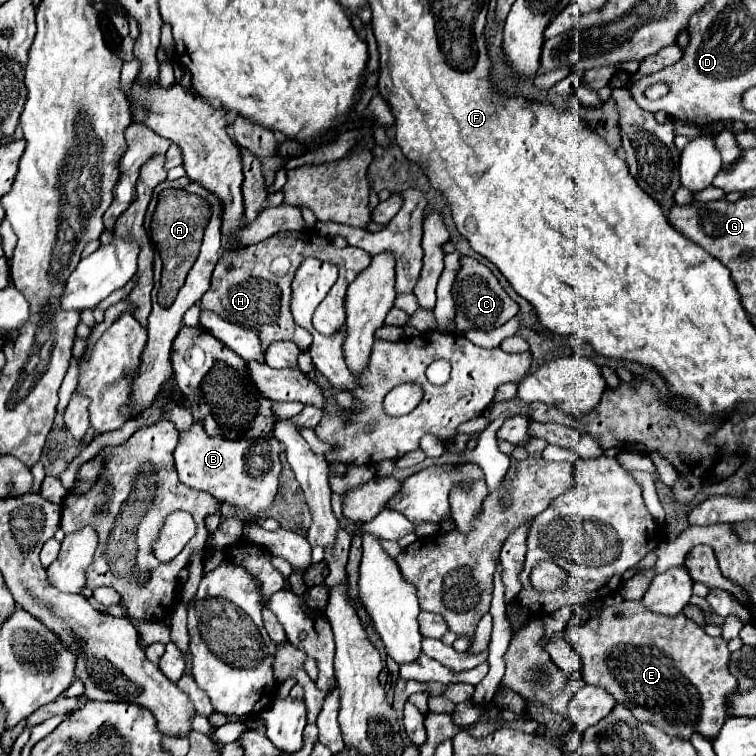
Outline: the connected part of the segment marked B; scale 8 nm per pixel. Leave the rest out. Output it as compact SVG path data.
M195 421L191 431L183 431L179 435L179 443L175 449L175 465L177 465L177 473L183 485L197 489L197 491L205 491L223 503L235 505L237 511L249 513L251 515L249 523L253 523L255 517L261 517L263 511L273 503L273 497L279 487L279 473L281 473L279 441L273 435L269 435L269 439L237 439L237 441L211 437L205 433L201 421Z

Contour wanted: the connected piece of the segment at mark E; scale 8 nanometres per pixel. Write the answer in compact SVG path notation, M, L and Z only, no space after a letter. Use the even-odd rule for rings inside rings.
M623 601L603 609L587 623L567 627L565 639L579 653L583 677L587 683L605 687L621 705L627 705L639 721L651 723L671 737L689 739L699 731L713 739L721 725L727 721L727 697L737 689L737 681L729 675L729 649L723 637L709 637L703 627L687 619L683 613L677 617L653 615L641 601Z

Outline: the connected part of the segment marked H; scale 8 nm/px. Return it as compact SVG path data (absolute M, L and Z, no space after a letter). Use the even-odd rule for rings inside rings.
M293 231L293 233L277 233L269 239L241 247L235 251L225 251L213 271L213 281L209 291L201 297L201 309L213 311L229 323L247 327L255 331L261 339L261 347L267 349L273 341L293 341L303 351L311 347L312 336L299 325L295 325L291 309L289 309L289 283L299 267L299 261L305 257L319 257L331 261L339 267L339 279L333 285L327 299L315 311L315 329L323 335L333 335L345 325L345 291L347 285L357 277L361 269L365 269L371 261L371 255L357 249L345 247L337 249L327 237L317 235L315 231ZM233 265L229 271L227 267Z

